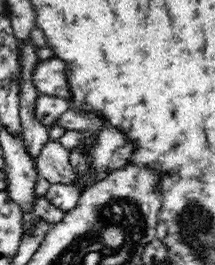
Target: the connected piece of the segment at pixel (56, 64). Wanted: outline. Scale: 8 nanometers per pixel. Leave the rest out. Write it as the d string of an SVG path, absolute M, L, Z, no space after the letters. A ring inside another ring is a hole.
M59 58L39 60L32 71L32 84L45 95L70 99L66 63Z

